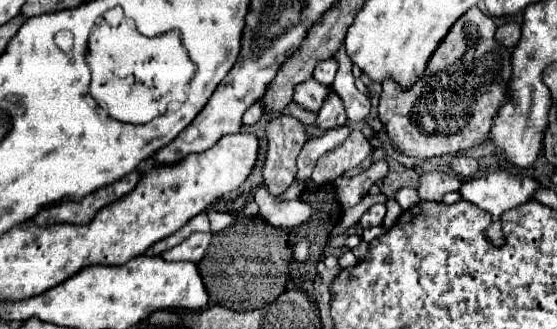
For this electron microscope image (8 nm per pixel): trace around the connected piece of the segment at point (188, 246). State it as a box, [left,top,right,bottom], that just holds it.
[161,233,211,263]

